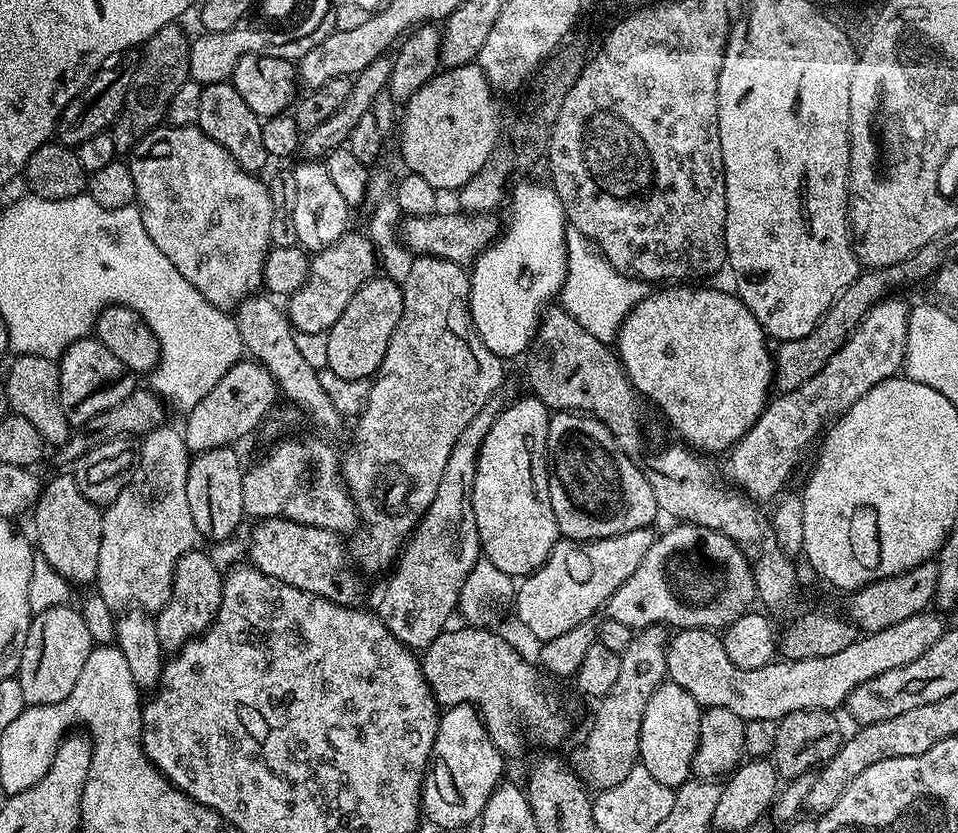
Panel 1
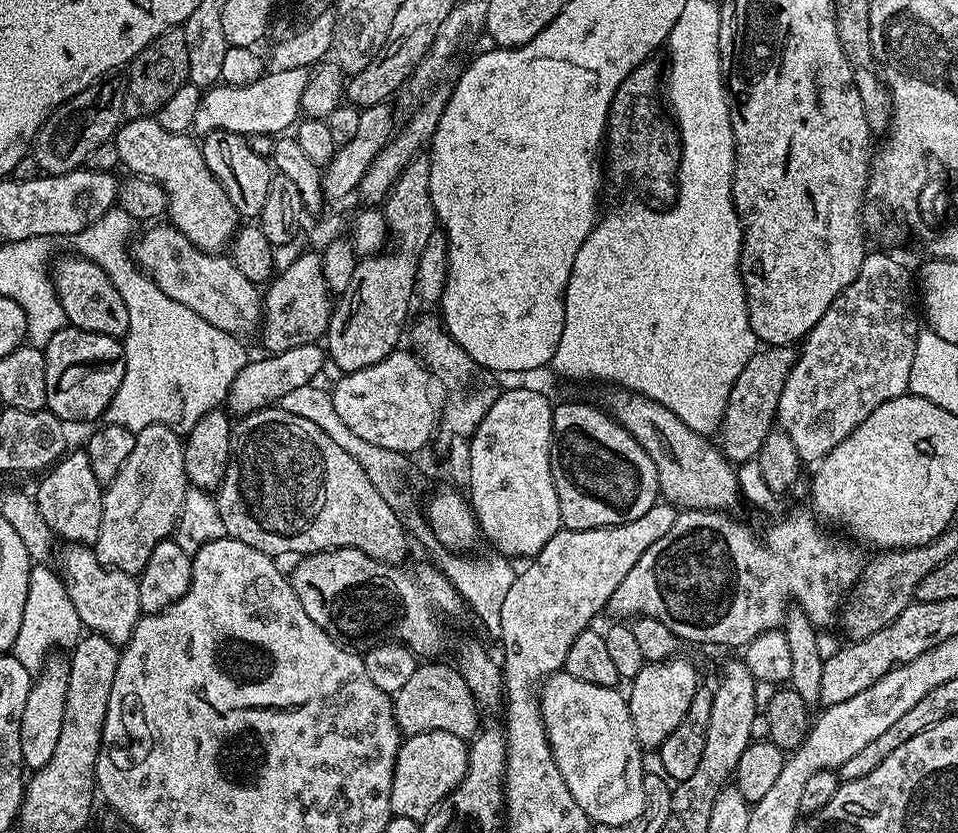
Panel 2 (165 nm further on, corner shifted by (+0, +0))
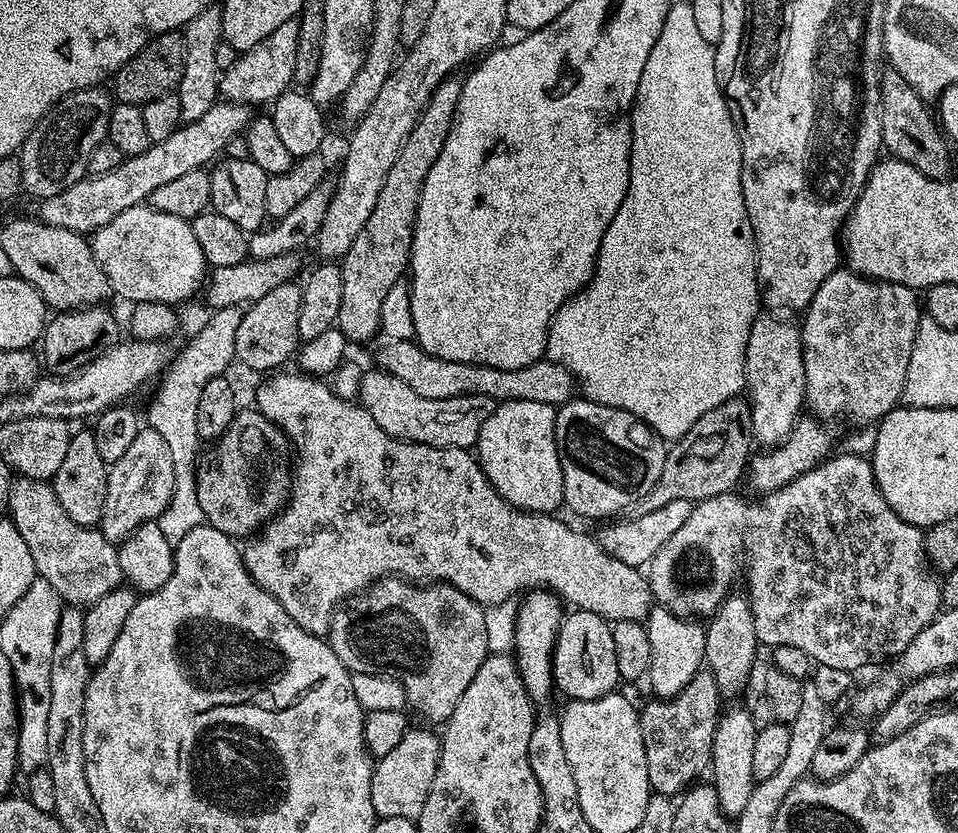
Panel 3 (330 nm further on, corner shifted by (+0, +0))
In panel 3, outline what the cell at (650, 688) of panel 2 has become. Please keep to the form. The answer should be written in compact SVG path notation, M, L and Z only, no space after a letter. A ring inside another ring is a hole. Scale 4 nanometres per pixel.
M659 606L653 607L649 612L646 627L650 634L650 670L646 677L647 683L652 683L652 688L657 697L667 698L676 696L694 678L694 674L702 671L706 664L704 651L706 650L705 625L687 616L679 616L670 610Z

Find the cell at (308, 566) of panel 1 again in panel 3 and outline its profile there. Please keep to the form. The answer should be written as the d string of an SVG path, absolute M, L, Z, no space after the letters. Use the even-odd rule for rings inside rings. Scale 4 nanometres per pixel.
M386 576L383 580L376 581L371 588L361 592L359 596L337 608L328 627L326 639L332 645L334 654L338 654L342 666L346 666L349 672L382 674L383 676L394 678L406 690L407 707L409 709L413 708L424 719L421 721L427 722L432 726L443 726L448 723L450 714L454 714L454 706L458 706L458 701L462 698L463 692L466 691L466 686L470 686L470 681L473 680L474 674L478 674L478 666L482 666L482 662L490 654L487 648L485 609L485 605L478 603L477 600L470 599L466 594L462 594L462 590L458 590L452 584L445 584L443 582L413 582L398 576Z

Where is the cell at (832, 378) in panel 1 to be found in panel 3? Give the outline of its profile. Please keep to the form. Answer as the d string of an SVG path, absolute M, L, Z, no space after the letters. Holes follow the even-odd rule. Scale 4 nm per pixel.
M837 270L822 282L818 294L810 301L806 311L803 313L804 324L800 337L804 343L804 365L806 366L806 404L810 409L811 415L821 421L828 420L849 420L852 424L872 424L883 420L886 413L901 403L900 395L906 386L906 366L910 366L910 350L914 346L916 331L922 319L922 300L918 295L917 289L907 288L894 282L885 280L872 280L868 276L860 276L851 270Z

